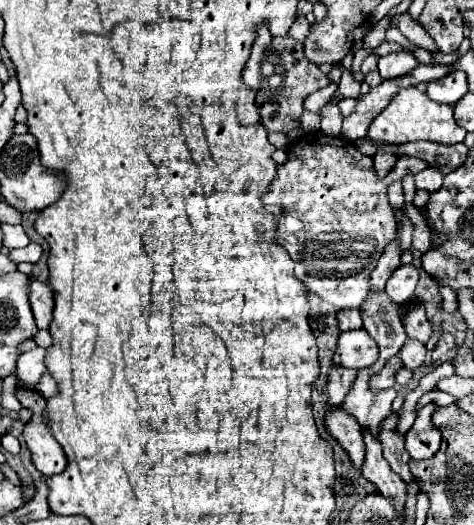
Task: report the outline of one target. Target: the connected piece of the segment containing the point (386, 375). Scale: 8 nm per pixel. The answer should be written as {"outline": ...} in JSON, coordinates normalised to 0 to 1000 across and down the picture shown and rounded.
{"outline":[[[827,680],[827,684],[810,695],[810,703],[806,703],[802,710],[793,710],[793,714],[781,718],[781,737],[785,737],[789,745],[793,745],[793,741],[823,741],[823,737],[831,737],[831,714],[835,714],[840,703],[848,703],[848,691],[844,691],[840,680]]]}

